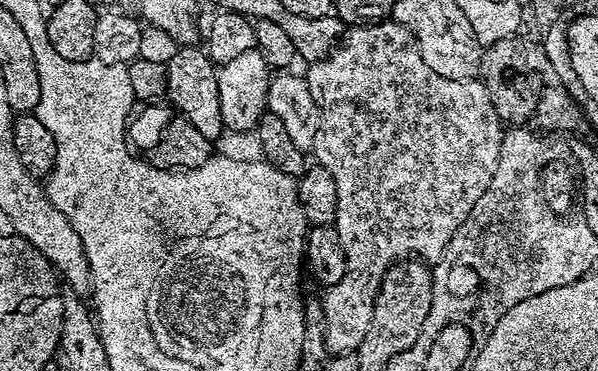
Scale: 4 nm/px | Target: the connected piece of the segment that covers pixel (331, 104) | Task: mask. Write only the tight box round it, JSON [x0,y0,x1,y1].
[304,19,506,355]

